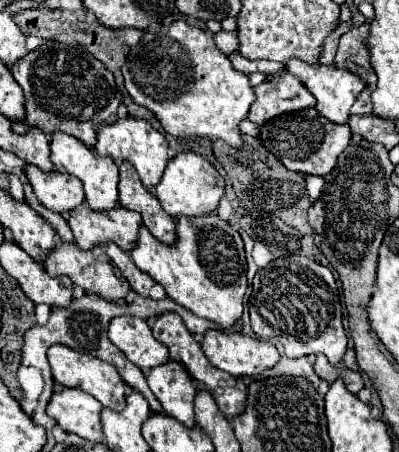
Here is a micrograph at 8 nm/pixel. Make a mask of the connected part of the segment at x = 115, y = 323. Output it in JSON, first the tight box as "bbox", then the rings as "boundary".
{"bbox":[109,317,169,371],"boundary":[[[115,317],[109,327],[109,339],[141,371],[149,371],[169,361],[167,349],[155,341],[147,321],[137,317]]]}

